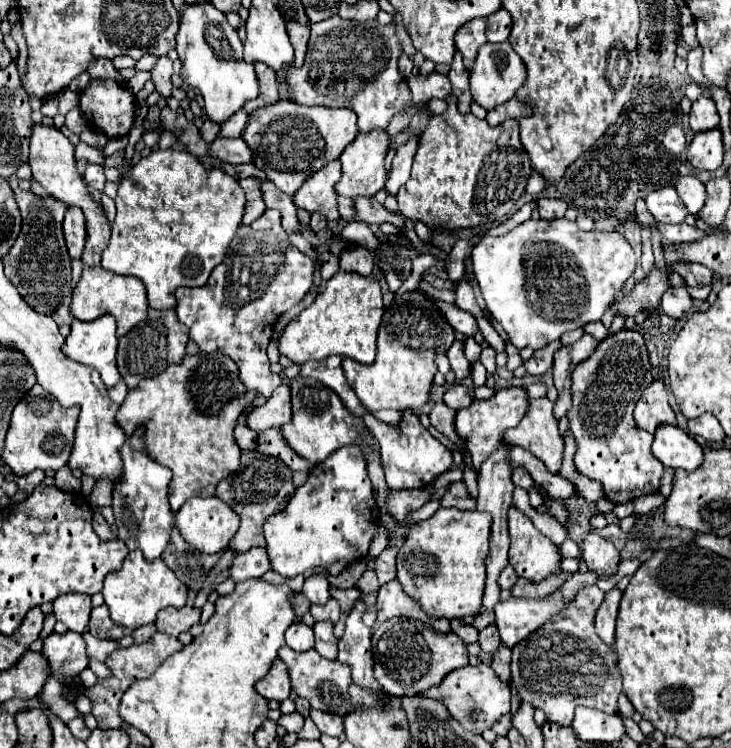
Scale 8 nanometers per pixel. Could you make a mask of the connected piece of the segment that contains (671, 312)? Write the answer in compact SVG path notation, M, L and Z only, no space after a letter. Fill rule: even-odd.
M685 286L681 288L667 288L667 292L663 294L663 300L661 300L661 308L667 316L671 318L681 318L683 314L689 312L693 300L687 292Z

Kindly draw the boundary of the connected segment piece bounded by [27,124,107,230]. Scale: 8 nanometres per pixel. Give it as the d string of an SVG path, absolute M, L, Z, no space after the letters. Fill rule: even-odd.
M33 124L33 132L31 132L31 154L29 154L29 166L33 172L33 180L37 180L53 198L67 202L67 204L75 204L83 210L85 218L87 218L87 228L89 230L99 230L101 226L105 226L103 222L107 222L105 212L101 208L101 204L97 204L93 200L93 196L87 192L87 184L83 182L83 176L79 174L77 166L75 166L75 156L73 156L75 148L69 142L69 138L53 128L53 126L45 126L45 124Z

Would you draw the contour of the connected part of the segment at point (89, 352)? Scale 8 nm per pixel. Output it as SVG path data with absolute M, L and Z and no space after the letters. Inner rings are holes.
M101 316L91 324L73 320L71 334L67 336L63 346L63 354L67 354L75 362L97 368L107 388L115 386L121 380L115 364L117 336L113 316Z

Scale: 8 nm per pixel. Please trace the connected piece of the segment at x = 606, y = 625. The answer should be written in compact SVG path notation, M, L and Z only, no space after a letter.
M617 588L609 590L595 616L595 630L597 630L599 638L609 646L613 646L613 642L615 642L615 620L617 620L619 600L621 600L621 590L617 590Z

